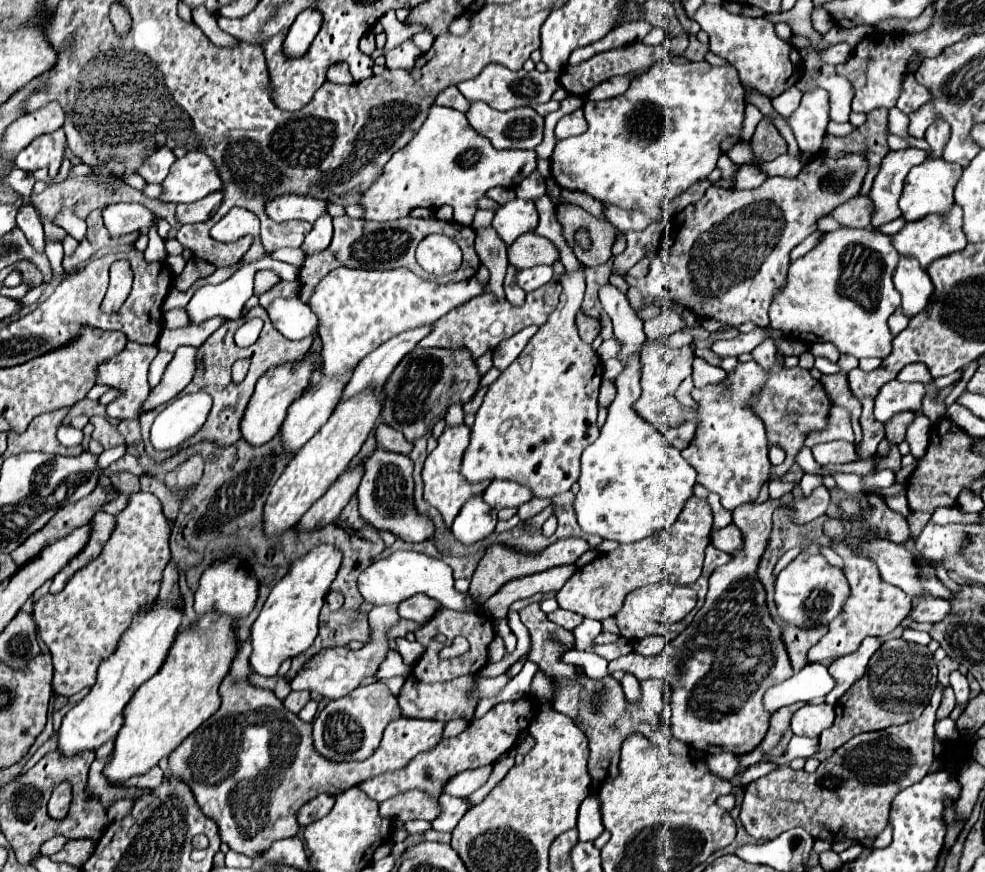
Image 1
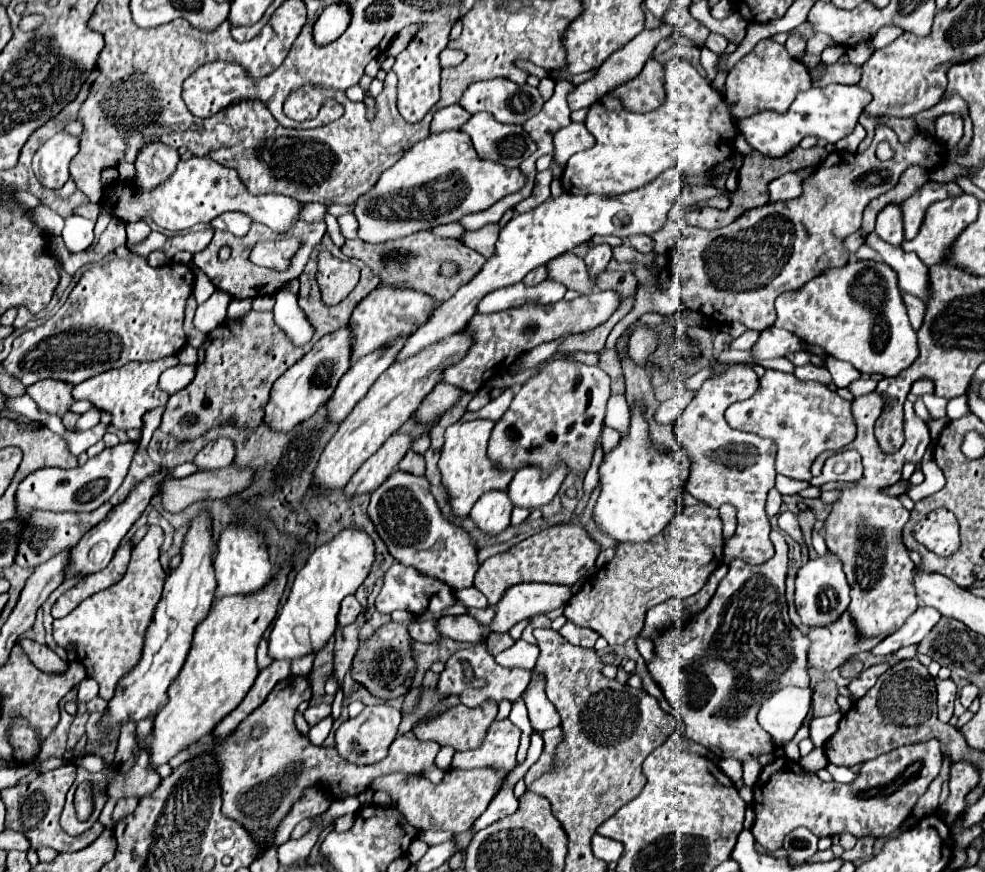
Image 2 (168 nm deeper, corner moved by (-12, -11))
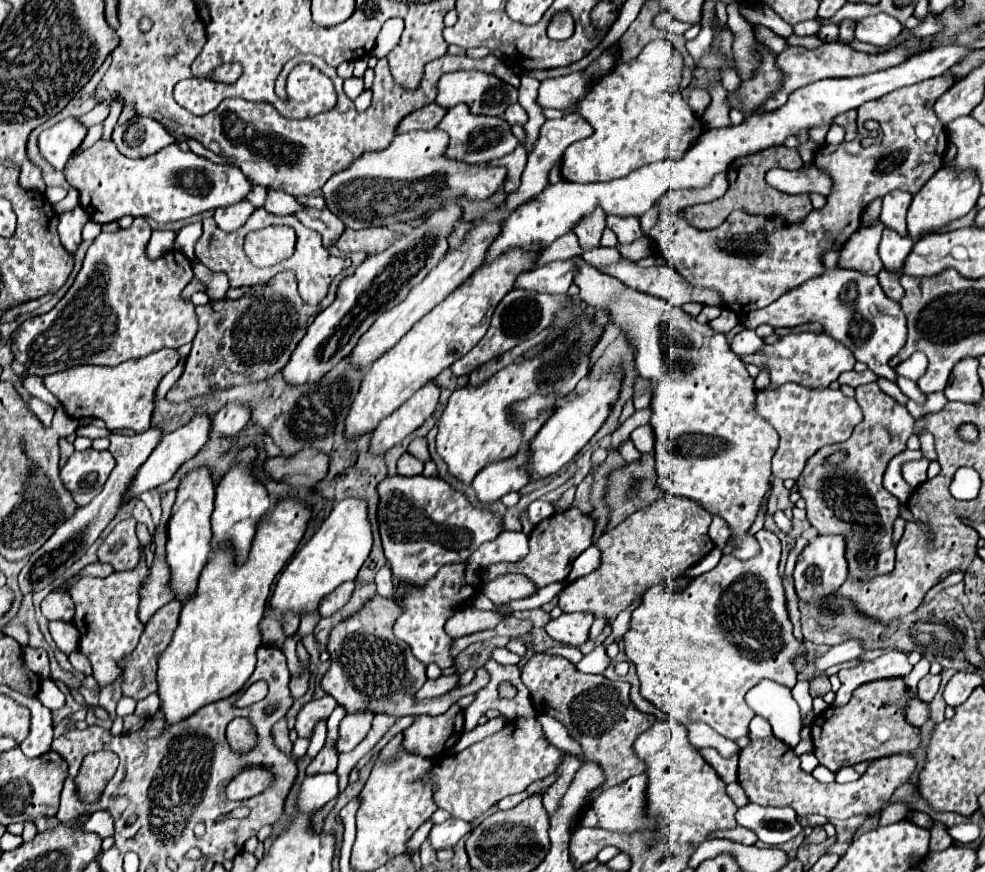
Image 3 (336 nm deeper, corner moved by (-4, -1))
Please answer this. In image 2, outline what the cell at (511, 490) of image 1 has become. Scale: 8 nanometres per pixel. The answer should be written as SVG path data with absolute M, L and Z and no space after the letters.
M556 463L548 475L542 475L542 469L538 465L526 465L522 467L510 487L510 499L514 503L514 507L524 507L524 509L538 509L546 503L552 501L552 497L558 493L562 481L568 475L568 467L564 463Z

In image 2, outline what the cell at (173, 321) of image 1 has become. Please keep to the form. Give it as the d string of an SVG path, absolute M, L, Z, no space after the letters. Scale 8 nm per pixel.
M216 289L214 295L206 303L198 305L196 317L194 317L194 327L208 335L208 331L212 331L212 327L218 327L226 319L226 309L228 309L230 299L232 297L224 295L224 291Z

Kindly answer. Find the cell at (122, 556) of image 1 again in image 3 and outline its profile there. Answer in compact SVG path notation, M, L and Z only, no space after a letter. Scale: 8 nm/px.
M140 547L140 565L136 569L114 571L106 579L98 577L80 577L70 583L70 597L74 601L74 619L80 633L78 651L84 653L92 663L92 677L100 687L108 687L120 677L120 661L132 653L144 631L142 621L138 619L140 605L140 585L148 577L148 565L144 557L144 547Z

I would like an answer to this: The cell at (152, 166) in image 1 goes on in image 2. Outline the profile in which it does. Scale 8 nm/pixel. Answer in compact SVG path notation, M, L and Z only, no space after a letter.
M158 139L150 141L136 155L134 183L138 183L138 187L152 189L152 187L164 183L164 179L168 179L168 175L172 175L178 161L180 161L178 149L166 145Z

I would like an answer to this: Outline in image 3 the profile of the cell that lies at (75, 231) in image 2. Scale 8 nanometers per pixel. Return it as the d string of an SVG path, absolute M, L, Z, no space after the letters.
M80 205L64 215L60 215L60 223L58 223L58 233L60 233L60 241L64 245L66 251L74 253L82 241L82 227L88 223L88 213L84 213L84 209L80 209Z

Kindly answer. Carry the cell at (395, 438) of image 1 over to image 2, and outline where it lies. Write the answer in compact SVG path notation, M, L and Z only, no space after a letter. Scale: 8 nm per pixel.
M408 451L406 457L400 461L398 467L402 471L406 471L406 473L412 473L412 475L424 475L426 463L424 463L424 457L422 455L416 455L414 451Z

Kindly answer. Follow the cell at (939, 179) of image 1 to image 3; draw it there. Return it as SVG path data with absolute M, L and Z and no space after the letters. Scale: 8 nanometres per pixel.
M892 191L884 197L884 205L882 205L882 213L880 213L880 221L888 227L894 229L898 235L906 235L906 211L908 205L912 201L910 193L904 191Z

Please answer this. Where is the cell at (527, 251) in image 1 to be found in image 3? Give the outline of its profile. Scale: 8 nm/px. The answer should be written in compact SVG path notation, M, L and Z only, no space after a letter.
M572 257L570 259L574 265L576 265L576 277L574 277L574 283L580 287L580 299L584 303L588 303L590 307L596 307L596 309L606 309L610 313L610 321L620 325L624 331L626 331L626 337L634 349L634 359L636 359L636 369L642 377L648 377L650 381L654 379L654 399L652 399L652 419L650 419L650 425L654 427L654 433L656 433L656 447L654 447L654 453L656 453L656 469L658 469L658 483L662 485L662 489L672 495L672 497L690 497L690 499L696 499L702 507L706 507L710 513L716 513L720 517L726 519L728 527L730 527L730 539L728 539L728 545L732 545L732 555L734 557L740 557L742 561L744 559L750 559L754 557L756 553L760 553L760 545L756 541L754 535L750 535L750 527L754 523L754 517L756 517L756 511L758 511L758 505L762 501L762 497L766 495L766 491L770 489L770 479L772 479L772 473L770 473L770 459L776 451L776 445L778 445L778 433L772 429L772 425L768 421L764 421L762 417L758 417L754 411L752 411L752 405L754 405L754 399L756 399L756 387L754 387L754 379L750 377L750 373L746 371L740 355L736 355L726 337L722 333L716 333L712 331L708 325L702 325L698 323L692 315L684 313L680 307L668 303L666 299L658 299L658 297L652 297L652 295L646 295L646 293L638 293L636 289L628 289L626 285L622 285L620 281L616 281L616 277L608 277L608 273L602 273L600 269L596 269L594 265L586 263L582 257Z

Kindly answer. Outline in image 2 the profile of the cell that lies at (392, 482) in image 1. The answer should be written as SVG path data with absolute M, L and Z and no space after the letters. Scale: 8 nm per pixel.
M400 469L394 471L376 491L372 491L368 515L390 555L398 563L414 567L420 575L446 583L452 591L472 587L474 573L480 567L478 547L466 529L444 519L434 495L430 493L430 483L426 477L408 475Z

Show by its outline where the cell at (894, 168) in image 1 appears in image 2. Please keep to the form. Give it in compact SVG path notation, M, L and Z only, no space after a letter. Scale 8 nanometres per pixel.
M888 205L882 209L876 221L876 235L890 243L890 245L900 245L904 241L904 229L902 229L902 219L900 219L900 205Z

